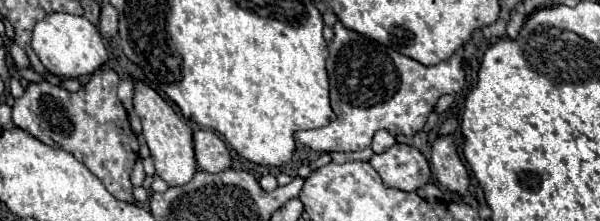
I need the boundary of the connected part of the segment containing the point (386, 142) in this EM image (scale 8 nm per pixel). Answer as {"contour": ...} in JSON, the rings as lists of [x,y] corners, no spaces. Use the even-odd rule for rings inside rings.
{"contour":[[[379,130],[379,132],[373,136],[373,144],[371,144],[371,148],[373,148],[375,154],[381,154],[383,150],[391,148],[393,144],[395,144],[395,138],[393,138],[387,130]]]}

